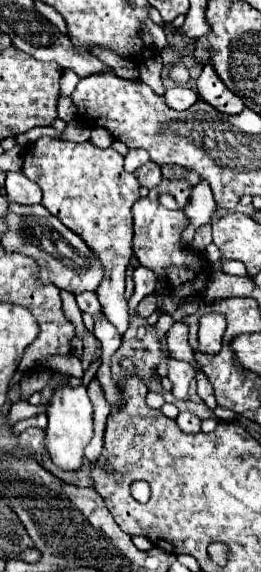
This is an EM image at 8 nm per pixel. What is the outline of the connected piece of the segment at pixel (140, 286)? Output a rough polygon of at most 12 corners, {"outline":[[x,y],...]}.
{"outline":[[139,266],[133,274],[135,292],[129,312],[135,312],[143,296],[155,292],[157,276]]}

